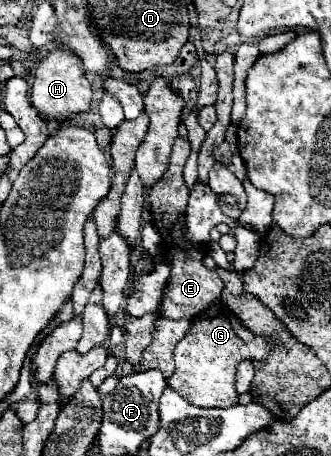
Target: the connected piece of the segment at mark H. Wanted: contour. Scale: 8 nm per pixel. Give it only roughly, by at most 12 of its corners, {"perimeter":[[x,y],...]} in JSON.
{"perimeter":[[70,50],[36,68],[32,106],[66,122],[88,112],[92,88]]}

